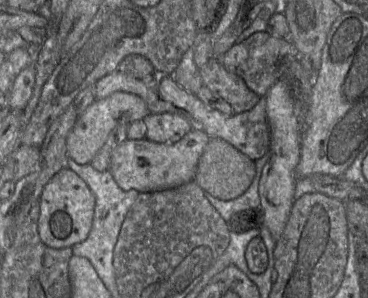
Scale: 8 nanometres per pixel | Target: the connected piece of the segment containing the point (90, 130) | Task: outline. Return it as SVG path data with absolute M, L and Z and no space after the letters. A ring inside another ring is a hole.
M114 92L104 99L95 100L80 115L66 139L68 158L78 164L89 164L104 145L110 132L117 126L143 120L150 113L146 103L137 95L127 92Z

